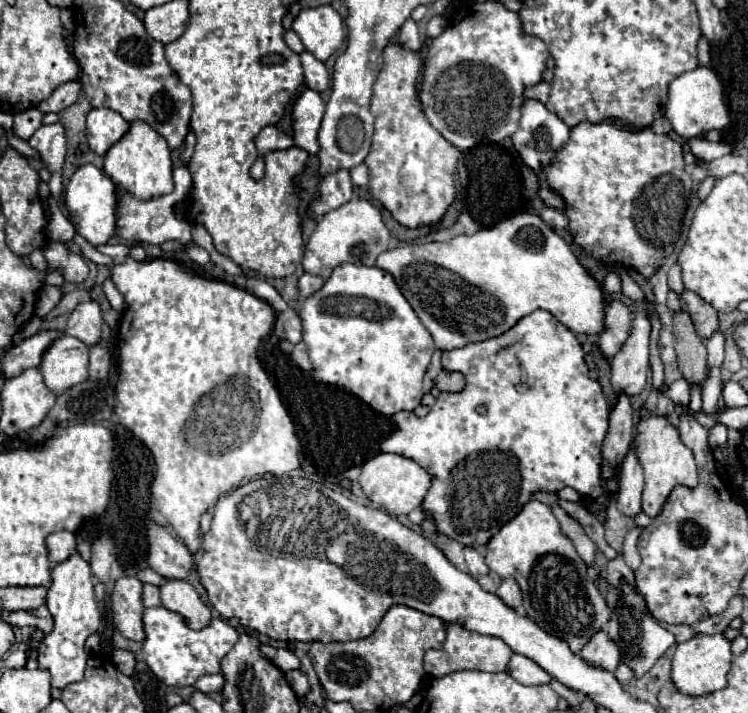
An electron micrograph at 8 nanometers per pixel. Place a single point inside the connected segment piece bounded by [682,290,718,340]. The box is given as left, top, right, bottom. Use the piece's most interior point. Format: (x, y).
(705, 319)

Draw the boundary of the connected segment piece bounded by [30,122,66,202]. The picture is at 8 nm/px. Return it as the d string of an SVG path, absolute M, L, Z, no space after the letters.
M56 122L50 126L40 126L32 134L30 146L34 150L38 150L38 154L42 156L42 162L48 164L48 170L52 172L50 192L60 202L60 198L62 198L62 164L64 164L64 154L66 154L66 138L64 138L62 122Z

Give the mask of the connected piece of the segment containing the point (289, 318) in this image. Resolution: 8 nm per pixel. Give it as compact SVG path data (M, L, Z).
M292 308L278 312L276 324L274 324L274 334L282 340L290 340L292 344L298 344L302 340L302 324Z

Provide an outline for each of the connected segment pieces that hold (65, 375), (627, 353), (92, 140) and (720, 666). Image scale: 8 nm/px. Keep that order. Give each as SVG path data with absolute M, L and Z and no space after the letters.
M74 336L56 338L44 352L38 370L44 376L44 384L56 396L88 378L88 346Z
M638 312L632 320L632 330L626 344L612 358L612 388L616 396L636 396L642 392L646 384L646 374L650 370L648 364L648 348L650 348L650 320L644 312Z
M94 108L88 114L86 124L88 144L100 156L104 156L130 130L130 124L110 108Z
M694 634L692 638L680 642L676 646L672 658L672 680L680 688L680 692L688 696L702 696L708 692L722 690L726 686L726 676L732 666L732 650L730 640L724 634Z

